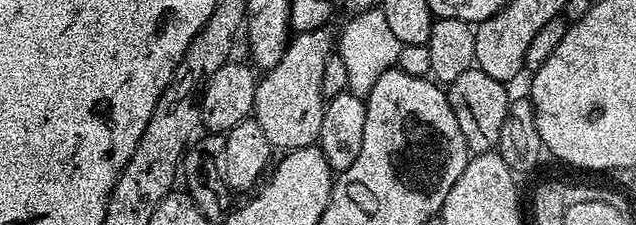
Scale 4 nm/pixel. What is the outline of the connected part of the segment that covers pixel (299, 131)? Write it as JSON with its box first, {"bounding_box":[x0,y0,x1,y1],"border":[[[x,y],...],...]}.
{"bounding_box":[252,26,336,152],"border":[[[325,26],[311,31],[297,32],[286,44],[286,52],[280,57],[280,61],[274,67],[265,72],[266,75],[257,80],[254,89],[254,110],[252,118],[264,129],[264,137],[268,137],[271,148],[282,147],[283,152],[295,151],[301,147],[312,147],[318,142],[320,133],[320,121],[324,121],[324,109],[326,99],[322,94],[324,85],[324,65],[326,58],[335,50],[336,39],[329,35]]]}

